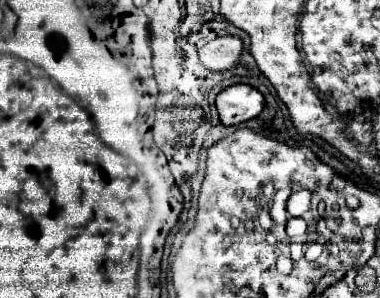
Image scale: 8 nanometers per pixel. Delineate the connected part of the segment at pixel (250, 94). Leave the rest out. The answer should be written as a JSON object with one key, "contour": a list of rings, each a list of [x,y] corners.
{"contour":[[[233,84],[217,96],[215,106],[219,112],[219,120],[225,126],[237,126],[259,116],[265,106],[265,98],[249,84]]]}

